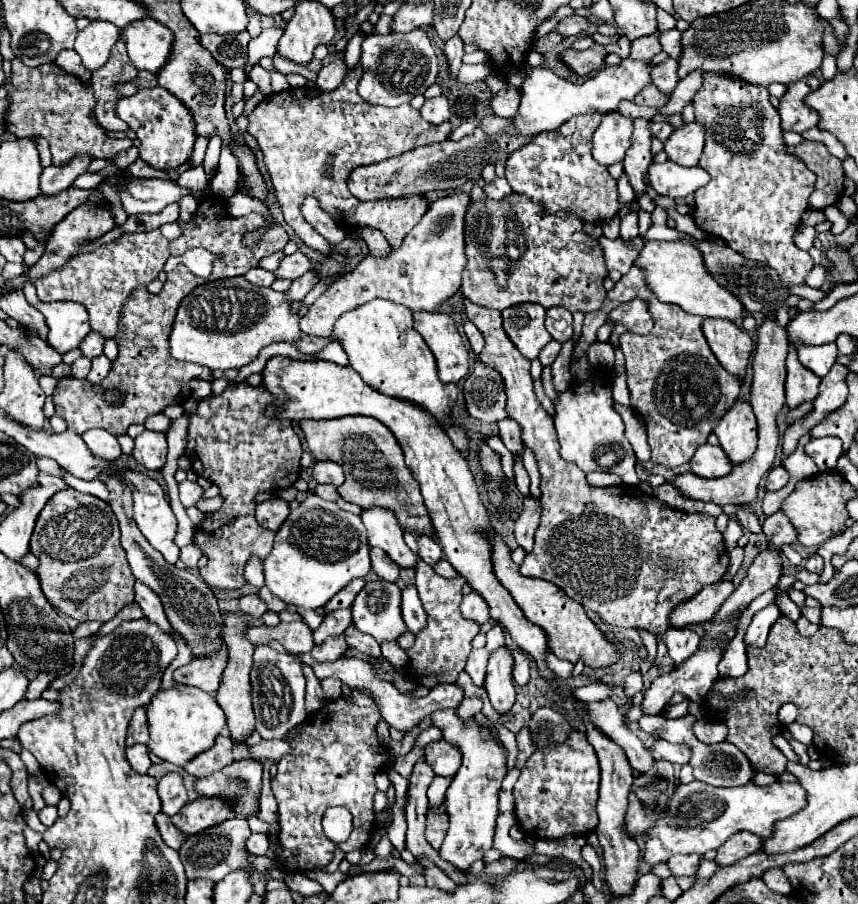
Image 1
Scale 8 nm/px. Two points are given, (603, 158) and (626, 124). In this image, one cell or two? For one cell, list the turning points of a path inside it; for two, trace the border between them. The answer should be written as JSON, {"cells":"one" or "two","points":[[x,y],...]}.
{"cells":"one","points":[[612,140]]}

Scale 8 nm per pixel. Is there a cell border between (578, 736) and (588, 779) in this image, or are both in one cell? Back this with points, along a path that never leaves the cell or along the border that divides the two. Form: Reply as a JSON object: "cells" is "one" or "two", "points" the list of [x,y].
{"cells":"one","points":[[594,770]]}

